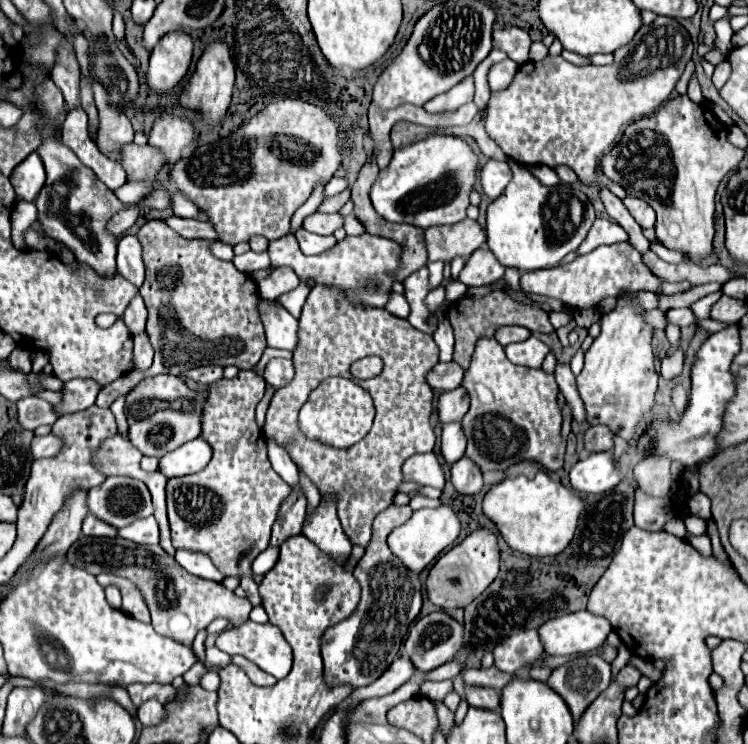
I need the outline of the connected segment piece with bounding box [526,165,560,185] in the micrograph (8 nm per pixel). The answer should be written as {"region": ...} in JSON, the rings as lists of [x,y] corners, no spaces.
{"region":[[[536,165],[536,167],[526,167],[540,183],[544,183],[544,185],[558,185],[560,183],[560,179],[558,179],[558,175],[552,171],[552,169],[548,169],[548,167],[542,167],[542,165]]]}

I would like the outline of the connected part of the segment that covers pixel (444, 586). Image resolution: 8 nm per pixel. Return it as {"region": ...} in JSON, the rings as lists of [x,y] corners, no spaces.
{"region":[[[476,529],[462,543],[454,545],[448,553],[444,553],[430,569],[426,579],[428,599],[440,609],[466,607],[480,593],[484,593],[484,589],[496,579],[498,565],[500,565],[500,551],[498,551],[496,535],[488,529]]]}

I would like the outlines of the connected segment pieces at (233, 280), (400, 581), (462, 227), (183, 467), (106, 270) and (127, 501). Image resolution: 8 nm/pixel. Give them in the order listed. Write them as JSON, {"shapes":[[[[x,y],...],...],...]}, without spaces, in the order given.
{"shapes":[[[[146,221],[136,237],[142,243],[142,261],[146,267],[146,279],[140,287],[140,295],[144,297],[146,309],[148,309],[148,335],[154,345],[154,363],[150,369],[144,371],[144,375],[124,375],[116,379],[114,383],[100,389],[96,405],[110,407],[114,399],[120,395],[126,395],[132,391],[142,379],[154,377],[160,373],[168,375],[180,375],[182,371],[188,371],[192,367],[202,365],[234,365],[238,369],[254,369],[262,357],[262,351],[266,349],[266,335],[264,327],[260,323],[256,305],[260,301],[256,283],[250,275],[238,271],[230,261],[216,259],[210,251],[212,241],[208,239],[184,239],[176,235],[170,227],[164,227],[164,221]]],[[[390,505],[384,511],[380,511],[372,523],[372,539],[366,547],[364,557],[358,561],[360,585],[362,585],[360,607],[356,615],[352,615],[352,619],[346,619],[344,623],[326,631],[322,639],[324,681],[328,687],[338,687],[338,685],[362,687],[374,683],[398,655],[410,623],[420,613],[422,607],[420,579],[416,573],[408,571],[392,555],[392,551],[388,551],[386,545],[388,533],[394,527],[406,523],[410,515],[412,509],[408,505],[404,507]]],[[[468,219],[454,223],[452,227],[426,229],[426,247],[430,261],[452,261],[456,255],[470,257],[486,241],[486,231],[476,223],[468,225]]],[[[198,437],[194,441],[188,441],[186,445],[180,445],[176,451],[164,455],[158,463],[158,471],[164,473],[168,479],[184,477],[204,469],[210,457],[212,457],[212,447]]],[[[46,79],[46,83],[36,87],[36,109],[42,115],[42,123],[46,127],[44,141],[38,147],[38,155],[46,167],[46,183],[34,201],[38,207],[38,221],[42,231],[48,237],[66,243],[74,251],[76,259],[92,267],[100,277],[110,279],[116,275],[116,239],[108,235],[106,223],[116,211],[124,209],[124,203],[120,203],[116,195],[104,187],[68,147],[62,145],[60,137],[54,135],[56,115],[64,111],[64,97],[52,79]]],[[[106,477],[102,485],[92,487],[88,507],[92,515],[104,519],[116,529],[152,515],[148,487],[132,477]]]]}

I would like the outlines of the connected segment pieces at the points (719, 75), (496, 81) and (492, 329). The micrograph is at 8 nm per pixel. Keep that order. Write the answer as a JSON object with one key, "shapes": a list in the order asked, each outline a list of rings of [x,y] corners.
{"shapes":[[[[728,61],[718,63],[718,65],[716,65],[716,71],[714,71],[714,75],[712,75],[714,85],[720,89],[720,87],[722,87],[722,85],[728,81],[730,73],[732,73],[732,67],[730,67],[730,63],[728,63]]],[[[504,59],[500,63],[494,63],[488,71],[488,83],[492,91],[500,91],[504,87],[508,87],[508,83],[514,79],[518,71],[518,63],[514,63],[512,59]]],[[[492,291],[482,299],[472,299],[472,297],[464,295],[464,297],[460,297],[458,301],[452,301],[446,307],[446,315],[448,315],[448,321],[450,321],[452,329],[454,329],[454,339],[456,339],[456,343],[454,343],[454,359],[452,361],[456,361],[464,371],[470,365],[470,357],[472,357],[476,341],[482,339],[482,337],[494,337],[498,327],[522,325],[522,327],[538,331],[538,333],[552,333],[554,331],[554,327],[548,321],[546,311],[534,309],[534,307],[528,307],[528,305],[520,305],[520,303],[512,301],[504,291]]]]}

